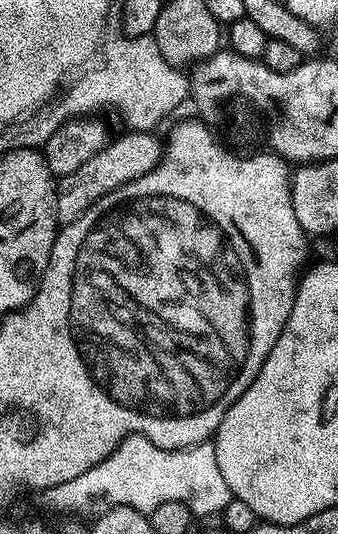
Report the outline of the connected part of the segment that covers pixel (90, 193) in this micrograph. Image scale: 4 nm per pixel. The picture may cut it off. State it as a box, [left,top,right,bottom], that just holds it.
[54,132,164,224]

